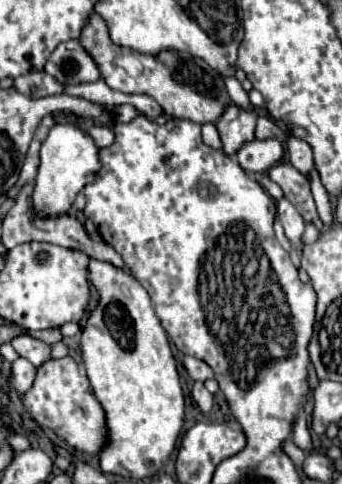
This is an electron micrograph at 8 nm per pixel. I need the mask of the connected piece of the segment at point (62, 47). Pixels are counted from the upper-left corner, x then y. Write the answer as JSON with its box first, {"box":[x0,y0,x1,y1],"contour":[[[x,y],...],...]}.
{"box":[44,39,100,85],"contour":[[[78,39],[60,43],[50,55],[44,71],[66,85],[90,83],[100,79],[100,69],[96,61],[90,57],[90,53],[82,47]]]}

